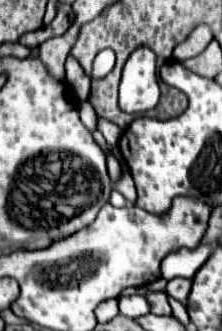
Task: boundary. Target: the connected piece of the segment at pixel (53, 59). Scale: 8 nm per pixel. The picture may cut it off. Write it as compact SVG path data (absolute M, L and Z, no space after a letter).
M46 41L38 49L38 57L44 61L44 65L56 75L58 79L64 79L64 59L68 57L74 43L52 43Z

